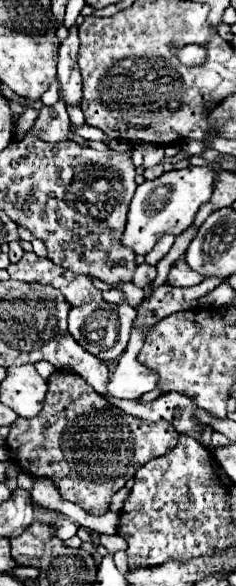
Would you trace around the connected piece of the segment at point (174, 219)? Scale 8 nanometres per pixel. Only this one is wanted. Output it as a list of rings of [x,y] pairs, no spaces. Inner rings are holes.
[[[186,167],[186,169],[170,169],[162,173],[158,179],[144,181],[142,185],[138,185],[128,211],[124,245],[132,247],[134,253],[146,255],[154,247],[158,237],[166,233],[180,235],[182,231],[186,231],[192,225],[200,205],[210,201],[214,193],[214,177],[216,177],[214,167]]]

